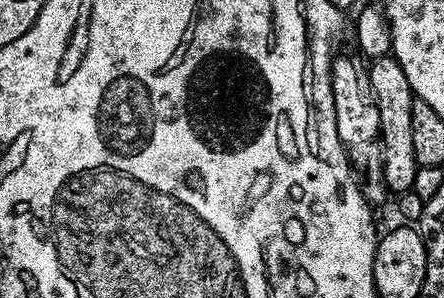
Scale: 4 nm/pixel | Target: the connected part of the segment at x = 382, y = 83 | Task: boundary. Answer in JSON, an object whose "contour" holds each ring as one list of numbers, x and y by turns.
{"contour":[[391,54,381,59,371,60,366,77,372,86,372,95,376,99,374,112,380,118,379,142,382,144,382,162,385,185,389,192,411,192,416,187,418,168,414,157,414,136,410,133,410,109,412,108,412,86,402,73,402,65]]}

